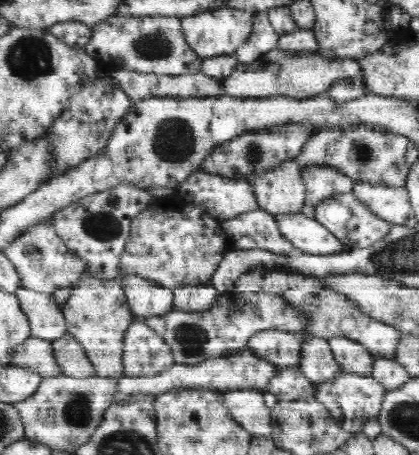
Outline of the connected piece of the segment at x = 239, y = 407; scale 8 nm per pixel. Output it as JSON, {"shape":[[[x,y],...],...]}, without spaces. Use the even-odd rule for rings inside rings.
{"shape":[[[237,389],[223,392],[223,403],[234,418],[253,438],[270,437],[273,432],[271,409],[264,404],[262,389]]]}

